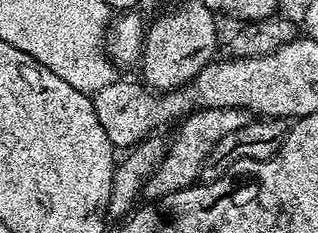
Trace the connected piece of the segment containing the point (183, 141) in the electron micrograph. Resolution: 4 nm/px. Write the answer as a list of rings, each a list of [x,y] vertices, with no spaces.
[[[197,108],[179,123],[180,135],[168,146],[168,151],[162,154],[155,170],[151,171],[146,186],[163,196],[172,193],[173,190],[183,190],[185,186],[191,186],[201,177],[204,161],[210,156],[214,144],[222,140],[230,132],[242,128],[250,120],[247,110],[238,108],[212,108],[205,110]]]

